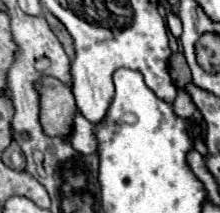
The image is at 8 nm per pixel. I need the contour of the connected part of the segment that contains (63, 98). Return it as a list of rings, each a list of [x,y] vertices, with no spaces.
[[[41,77],[37,81],[37,93],[41,97],[39,121],[45,135],[65,137],[73,127],[73,115],[77,111],[71,87],[63,85],[55,77]]]

